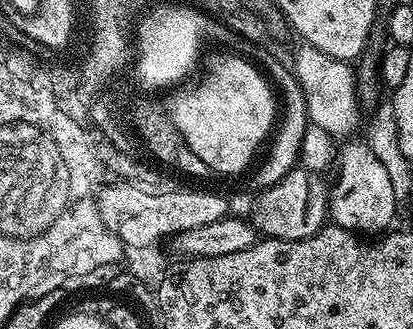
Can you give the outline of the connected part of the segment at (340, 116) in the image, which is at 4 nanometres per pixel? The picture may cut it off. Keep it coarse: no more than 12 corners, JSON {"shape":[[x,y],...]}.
{"shape":[[300,46],[293,70],[312,123],[359,127],[357,71]]}

